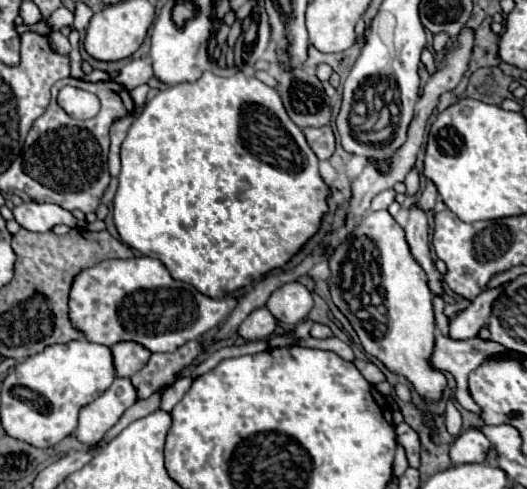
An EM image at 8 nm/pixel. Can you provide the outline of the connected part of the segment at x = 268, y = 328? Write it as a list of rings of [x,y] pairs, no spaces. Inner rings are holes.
[[[262,307],[262,309],[256,309],[252,311],[244,321],[242,325],[238,327],[238,335],[246,341],[258,341],[258,339],[266,339],[274,333],[276,329],[276,319],[272,317],[272,313]]]

